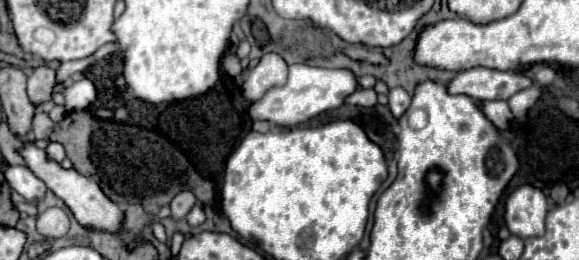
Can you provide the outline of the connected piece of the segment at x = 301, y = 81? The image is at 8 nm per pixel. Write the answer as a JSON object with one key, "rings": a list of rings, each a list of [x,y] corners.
{"rings":[[[291,64],[287,84],[279,88],[271,88],[261,100],[253,102],[249,108],[249,116],[253,120],[269,120],[277,126],[299,126],[319,116],[327,110],[339,108],[347,96],[357,90],[357,76],[347,68],[319,68],[307,64]]]}

